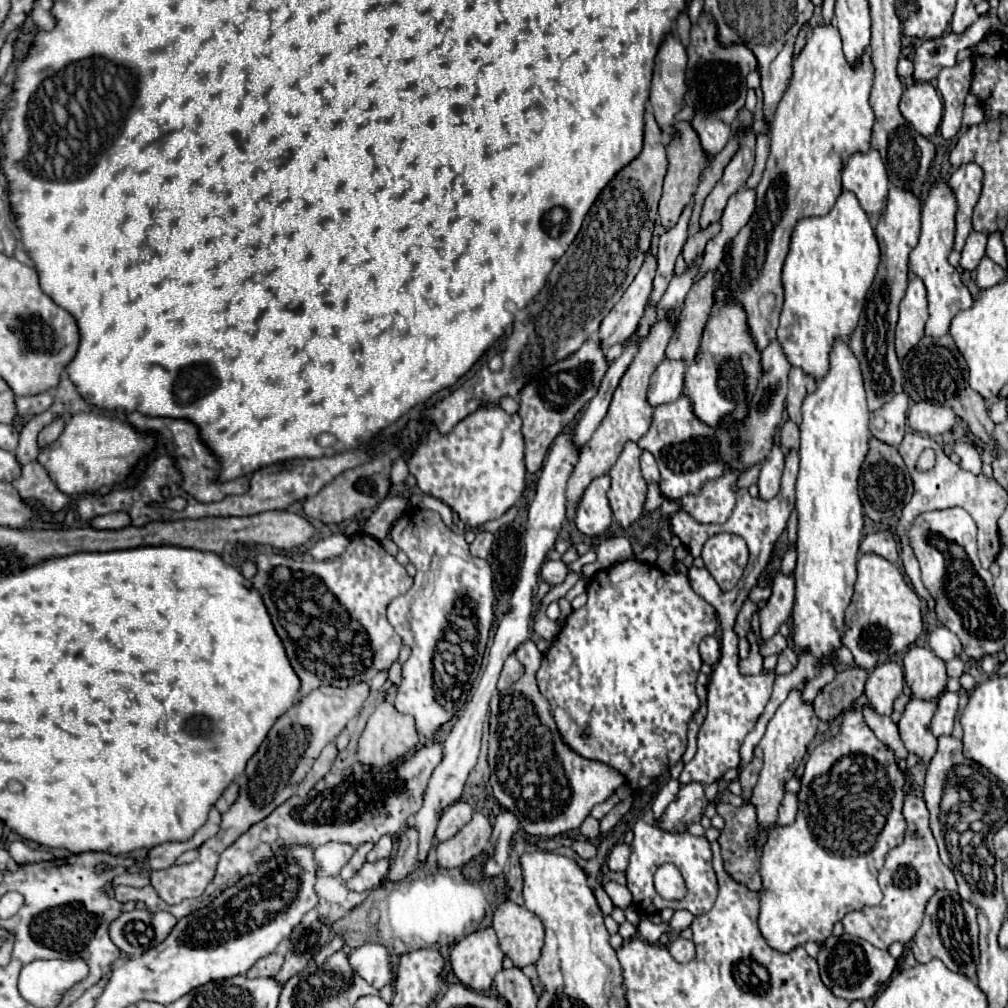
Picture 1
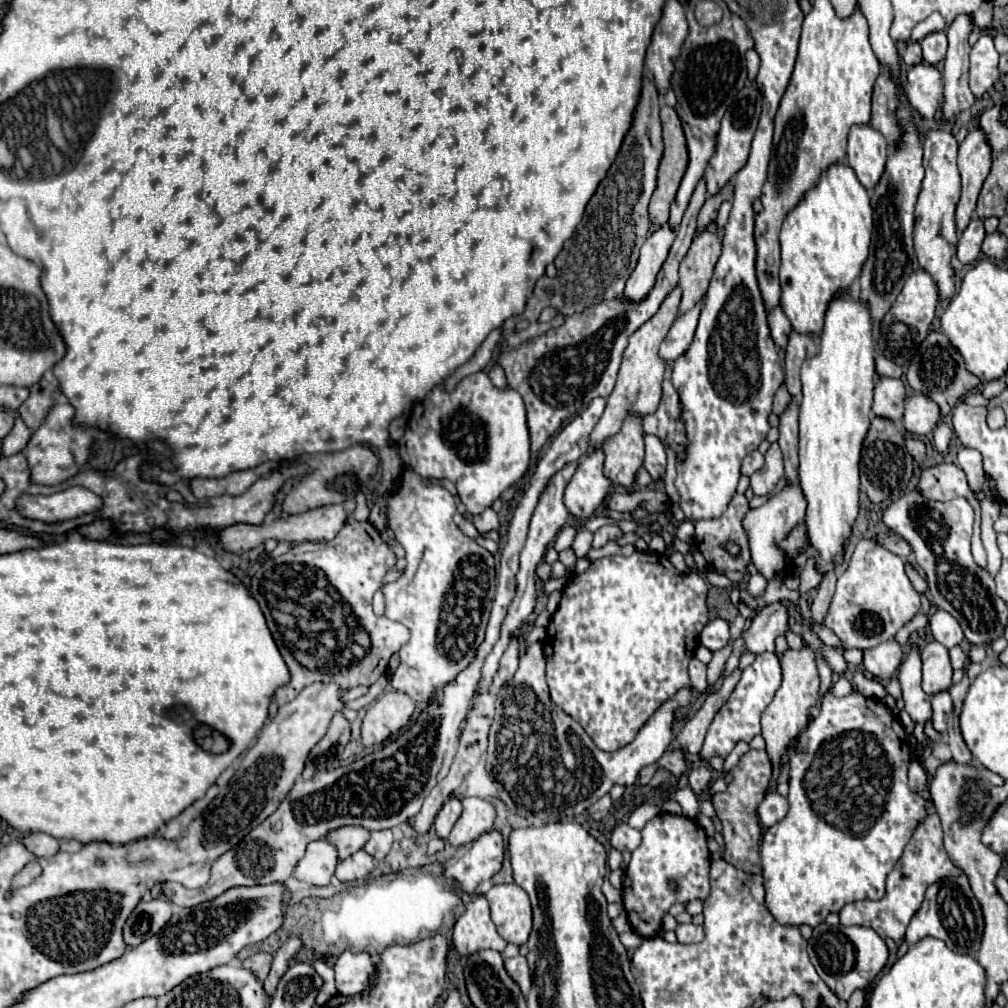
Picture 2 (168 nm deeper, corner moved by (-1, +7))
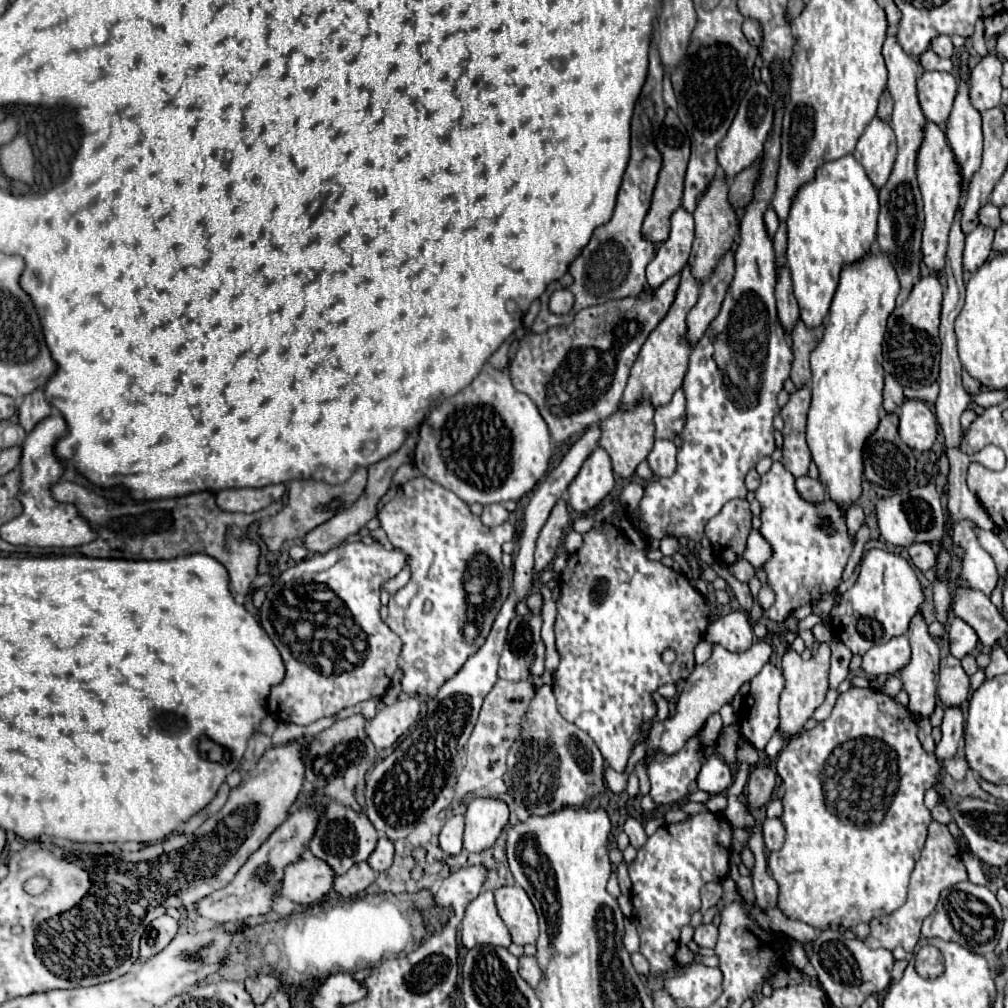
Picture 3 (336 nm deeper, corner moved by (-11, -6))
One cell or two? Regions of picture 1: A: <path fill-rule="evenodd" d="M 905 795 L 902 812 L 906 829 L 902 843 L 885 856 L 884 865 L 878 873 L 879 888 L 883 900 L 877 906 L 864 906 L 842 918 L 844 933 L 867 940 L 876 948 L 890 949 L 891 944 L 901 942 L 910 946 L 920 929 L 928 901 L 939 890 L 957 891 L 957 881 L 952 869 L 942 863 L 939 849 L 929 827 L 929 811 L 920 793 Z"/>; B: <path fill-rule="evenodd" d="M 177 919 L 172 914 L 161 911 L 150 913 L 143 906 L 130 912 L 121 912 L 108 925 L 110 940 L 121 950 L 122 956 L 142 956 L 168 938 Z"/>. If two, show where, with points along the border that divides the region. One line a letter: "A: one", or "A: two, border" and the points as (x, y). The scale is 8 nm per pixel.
A: one
B: one

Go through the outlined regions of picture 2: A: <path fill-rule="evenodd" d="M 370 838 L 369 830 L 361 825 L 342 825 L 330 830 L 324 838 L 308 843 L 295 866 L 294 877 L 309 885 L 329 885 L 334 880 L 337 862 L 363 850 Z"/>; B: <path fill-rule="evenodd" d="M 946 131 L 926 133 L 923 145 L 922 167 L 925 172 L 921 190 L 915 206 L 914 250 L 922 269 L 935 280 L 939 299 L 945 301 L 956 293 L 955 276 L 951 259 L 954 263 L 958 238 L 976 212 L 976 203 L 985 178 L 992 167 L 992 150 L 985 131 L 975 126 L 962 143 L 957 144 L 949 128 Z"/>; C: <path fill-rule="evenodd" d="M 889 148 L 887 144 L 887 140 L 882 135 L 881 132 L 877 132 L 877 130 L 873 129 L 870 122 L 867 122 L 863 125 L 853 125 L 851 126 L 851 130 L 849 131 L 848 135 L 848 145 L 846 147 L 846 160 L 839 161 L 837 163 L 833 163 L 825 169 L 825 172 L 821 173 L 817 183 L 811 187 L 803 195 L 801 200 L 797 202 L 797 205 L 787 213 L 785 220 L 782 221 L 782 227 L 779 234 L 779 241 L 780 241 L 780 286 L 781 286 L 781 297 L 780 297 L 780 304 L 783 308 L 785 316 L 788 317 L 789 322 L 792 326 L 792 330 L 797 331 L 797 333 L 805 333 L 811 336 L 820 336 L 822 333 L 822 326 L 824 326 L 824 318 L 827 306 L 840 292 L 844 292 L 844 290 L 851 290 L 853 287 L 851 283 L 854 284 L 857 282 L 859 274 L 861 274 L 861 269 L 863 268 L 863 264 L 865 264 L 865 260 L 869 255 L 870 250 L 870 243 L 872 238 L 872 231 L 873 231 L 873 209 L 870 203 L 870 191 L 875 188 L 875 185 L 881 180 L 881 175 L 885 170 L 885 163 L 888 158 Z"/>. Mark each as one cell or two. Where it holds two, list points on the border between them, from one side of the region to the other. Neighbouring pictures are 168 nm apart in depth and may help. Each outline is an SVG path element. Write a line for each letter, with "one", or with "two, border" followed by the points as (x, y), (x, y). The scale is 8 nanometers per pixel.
A: two, border (324, 837), (336, 849), (339, 859)
B: two, border (959, 145), (956, 163), (961, 189), (954, 211), (954, 225), (958, 237)
C: two, border (844, 161), (852, 168), (856, 178), (869, 191)

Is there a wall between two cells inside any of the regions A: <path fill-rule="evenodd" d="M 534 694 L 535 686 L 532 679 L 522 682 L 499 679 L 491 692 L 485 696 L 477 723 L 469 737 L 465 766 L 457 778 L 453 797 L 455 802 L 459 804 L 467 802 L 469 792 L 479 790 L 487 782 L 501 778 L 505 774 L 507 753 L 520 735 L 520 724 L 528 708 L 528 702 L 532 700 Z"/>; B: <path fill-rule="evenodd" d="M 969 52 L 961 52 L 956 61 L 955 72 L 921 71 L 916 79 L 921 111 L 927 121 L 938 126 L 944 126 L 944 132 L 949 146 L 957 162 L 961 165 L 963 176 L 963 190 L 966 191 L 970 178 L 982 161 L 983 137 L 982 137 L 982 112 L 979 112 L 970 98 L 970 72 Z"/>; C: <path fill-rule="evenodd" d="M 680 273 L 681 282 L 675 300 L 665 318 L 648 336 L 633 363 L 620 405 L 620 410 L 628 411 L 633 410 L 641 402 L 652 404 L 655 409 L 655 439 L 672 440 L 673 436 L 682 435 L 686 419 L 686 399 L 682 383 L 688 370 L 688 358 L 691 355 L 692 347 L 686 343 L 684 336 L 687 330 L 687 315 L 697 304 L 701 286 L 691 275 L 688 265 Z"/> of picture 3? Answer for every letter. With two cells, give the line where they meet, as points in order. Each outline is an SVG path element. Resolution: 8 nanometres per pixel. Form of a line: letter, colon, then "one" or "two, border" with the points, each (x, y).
A: one
B: two, border (955, 72), (957, 81), (956, 93), (944, 126)
C: two, border (681, 389), (678, 388), (667, 403), (655, 409)

